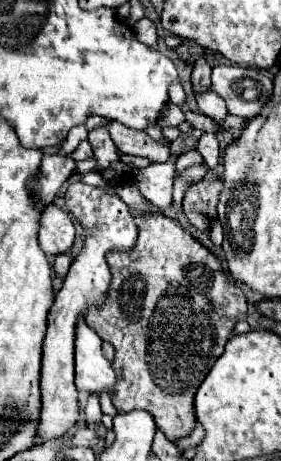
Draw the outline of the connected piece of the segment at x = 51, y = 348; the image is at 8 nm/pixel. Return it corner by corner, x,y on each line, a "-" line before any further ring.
71,184
65,192
69,212
83,224
87,238
81,254
71,264
61,290
55,294
55,302
47,318
47,334
41,356
41,400
43,410
39,414
39,434
35,444
63,438
79,418
77,388
73,380
73,346
75,346
75,320
85,314
87,304
101,304
105,300
111,272
105,262
109,250
129,250
137,240
137,226
127,204
101,188
87,184

